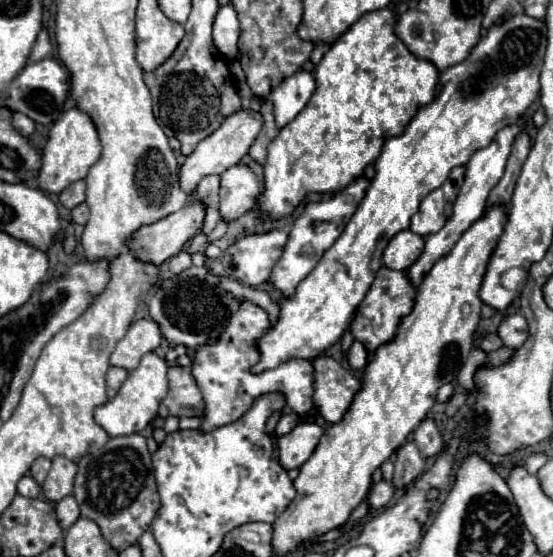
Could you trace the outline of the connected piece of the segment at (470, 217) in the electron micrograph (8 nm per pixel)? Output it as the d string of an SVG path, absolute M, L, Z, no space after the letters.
M520 118L514 126L508 126L506 130L500 130L494 138L494 142L490 142L490 146L486 146L486 150L478 150L472 154L470 162L466 164L466 174L464 174L464 184L460 188L460 194L454 202L454 210L452 210L452 216L446 220L446 224L442 226L442 230L438 230L436 234L430 234L426 236L426 246L424 246L424 252L422 256L406 270L406 276L408 280L412 282L414 288L420 286L422 278L430 272L430 268L450 252L450 248L460 240L460 236L470 228L470 224L474 224L486 210L486 200L488 200L488 194L490 190L500 182L502 174L504 174L504 166L506 166L506 160L510 156L510 150L512 150L512 144L514 144L514 138L518 132L522 132L526 128L526 120Z

